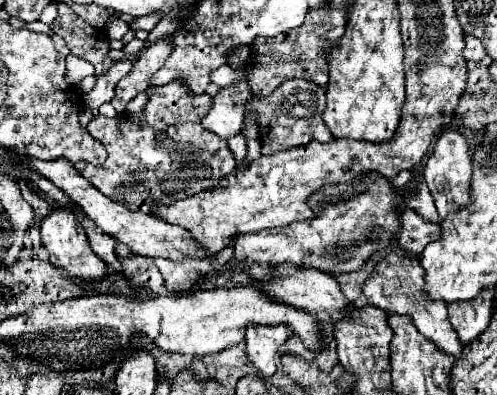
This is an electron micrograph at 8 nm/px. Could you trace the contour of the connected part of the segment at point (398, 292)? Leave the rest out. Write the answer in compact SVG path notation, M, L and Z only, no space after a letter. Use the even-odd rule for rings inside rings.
M397 249L397 251L389 253L381 263L377 263L375 271L363 283L363 303L379 307L385 313L409 315L421 335L431 339L441 351L453 355L455 359L461 357L463 345L459 343L457 333L453 331L453 325L449 323L447 303L445 301L431 301L425 295L425 291L423 291L423 267L419 265L417 257L405 255L401 249Z

